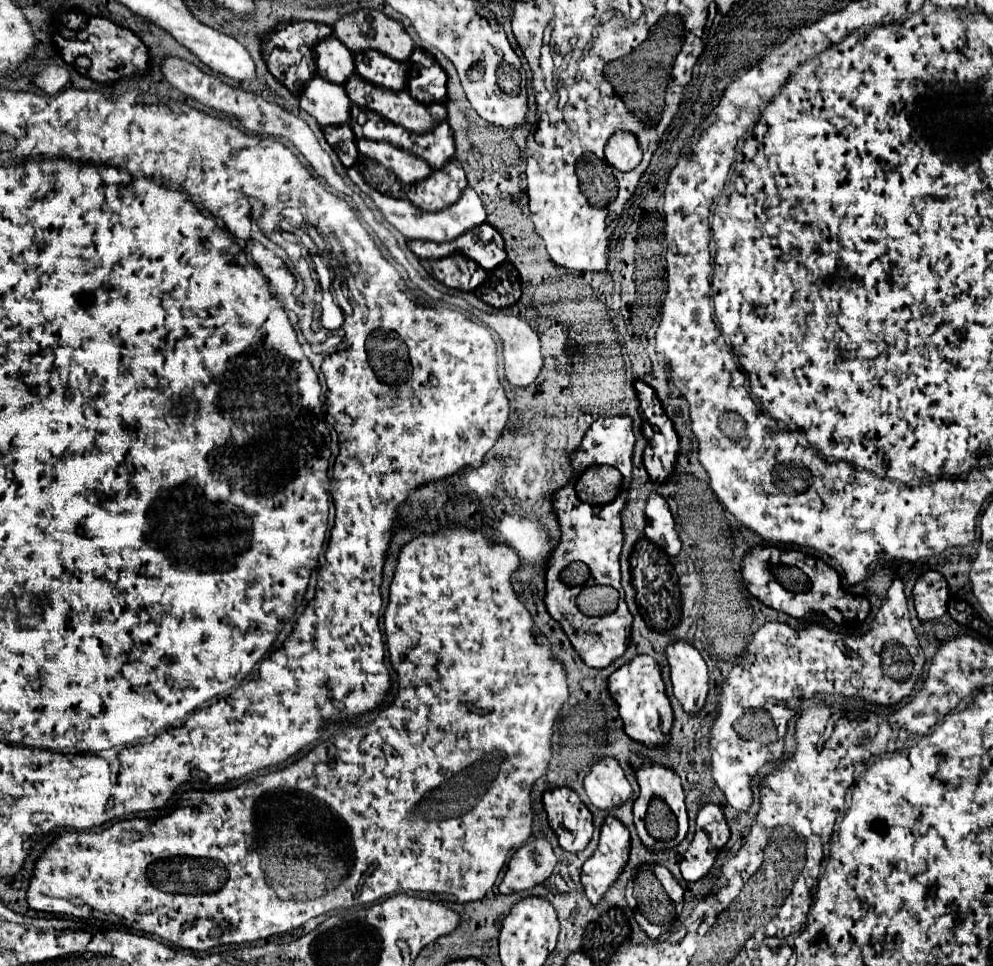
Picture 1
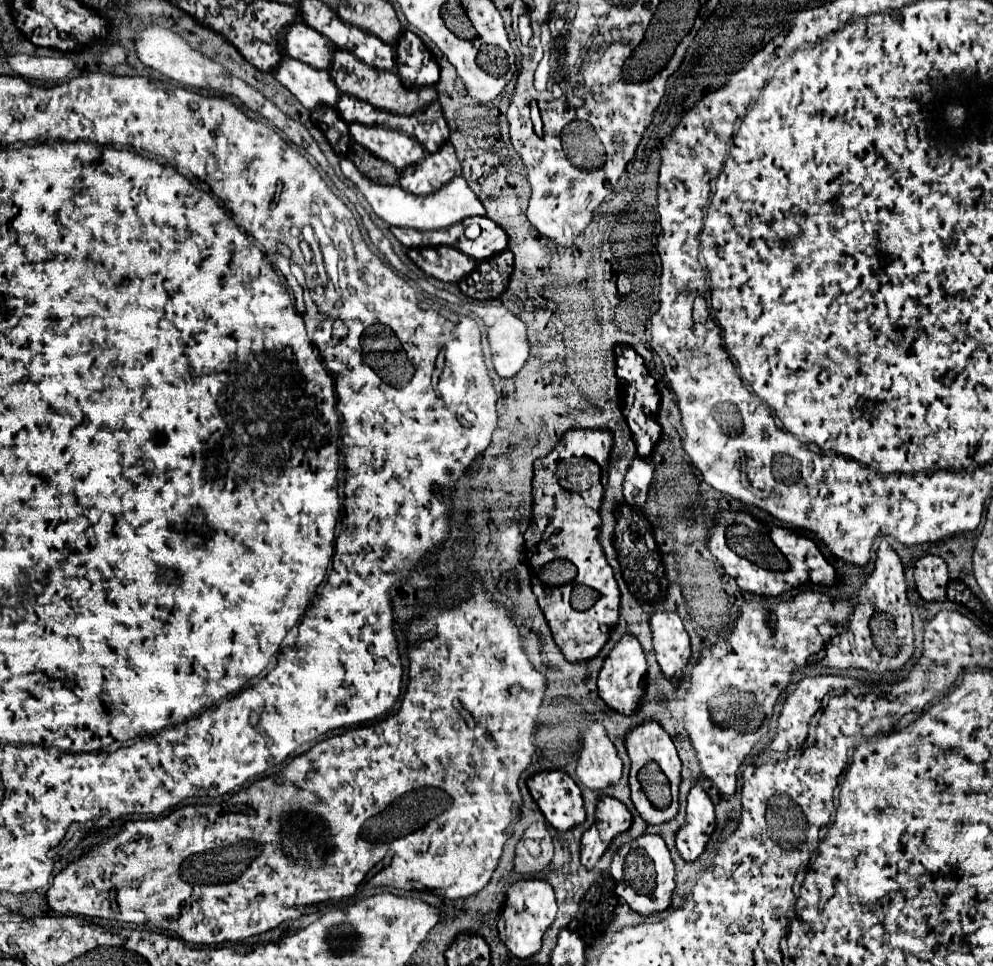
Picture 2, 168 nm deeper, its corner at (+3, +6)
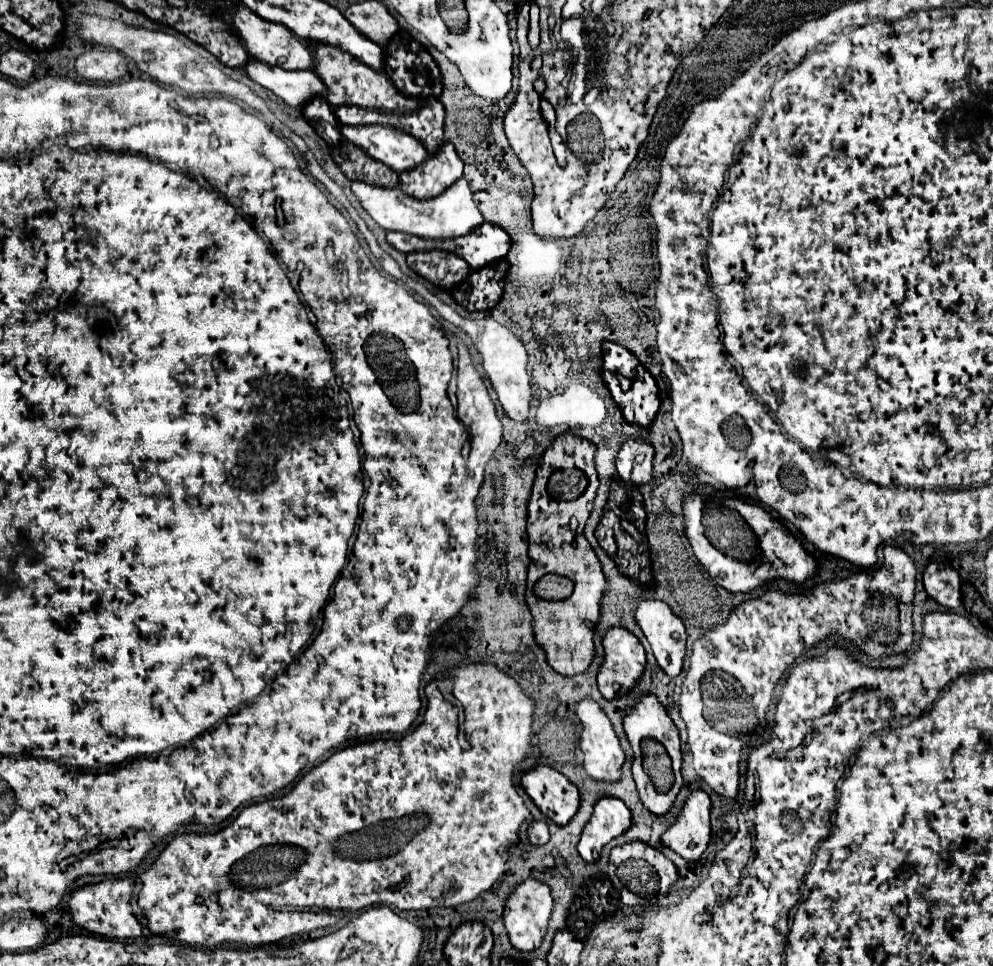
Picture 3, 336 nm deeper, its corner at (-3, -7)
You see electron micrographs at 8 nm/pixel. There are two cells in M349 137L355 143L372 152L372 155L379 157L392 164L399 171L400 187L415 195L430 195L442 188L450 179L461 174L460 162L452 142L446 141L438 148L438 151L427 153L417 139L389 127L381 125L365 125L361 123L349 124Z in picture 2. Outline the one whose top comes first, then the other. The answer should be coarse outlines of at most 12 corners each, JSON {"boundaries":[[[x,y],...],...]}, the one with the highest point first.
{"boundaries":[[[355,122],[349,137],[397,171],[424,159],[417,139]],[[452,142],[399,171],[400,187],[430,195],[461,174]]]}

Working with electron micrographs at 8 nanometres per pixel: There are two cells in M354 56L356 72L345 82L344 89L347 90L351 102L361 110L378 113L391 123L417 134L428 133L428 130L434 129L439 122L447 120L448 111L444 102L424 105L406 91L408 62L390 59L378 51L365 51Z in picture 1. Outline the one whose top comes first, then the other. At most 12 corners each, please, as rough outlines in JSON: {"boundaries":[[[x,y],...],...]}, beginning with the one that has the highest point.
{"boundaries":[[[378,51],[354,54],[356,73],[376,87],[406,90],[408,62]],[[353,73],[344,84],[361,110],[411,133],[446,121],[444,102],[416,101]]]}

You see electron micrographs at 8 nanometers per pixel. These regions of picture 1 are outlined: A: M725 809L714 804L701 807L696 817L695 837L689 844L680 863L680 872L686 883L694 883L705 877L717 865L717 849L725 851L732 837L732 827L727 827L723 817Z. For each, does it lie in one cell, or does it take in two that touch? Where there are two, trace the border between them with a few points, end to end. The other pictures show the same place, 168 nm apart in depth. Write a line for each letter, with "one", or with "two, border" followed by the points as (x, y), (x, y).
A: one

